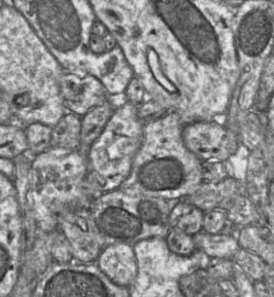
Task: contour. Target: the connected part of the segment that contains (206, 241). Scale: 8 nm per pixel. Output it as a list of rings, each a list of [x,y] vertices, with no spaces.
[[[201,230],[192,235],[195,248],[202,250],[209,257],[232,259],[240,249],[240,245],[235,238],[238,230],[231,233],[210,234]]]

